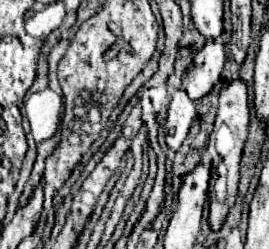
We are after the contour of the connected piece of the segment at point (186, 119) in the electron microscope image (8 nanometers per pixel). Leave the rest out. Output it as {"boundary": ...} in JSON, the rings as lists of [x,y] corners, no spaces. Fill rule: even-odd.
{"boundary":[[[178,89],[172,97],[172,103],[168,107],[168,119],[166,119],[166,143],[170,149],[180,149],[184,143],[190,125],[196,117],[196,109],[192,99],[186,95],[184,89]]]}

